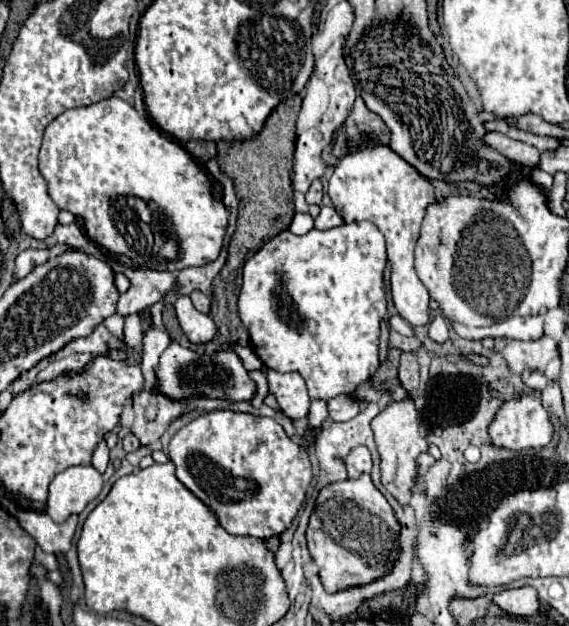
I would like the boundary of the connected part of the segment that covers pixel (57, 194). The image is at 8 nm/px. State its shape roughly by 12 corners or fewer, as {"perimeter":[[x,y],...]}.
{"perimeter":[[120,97],[44,131],[58,209],[140,269],[216,261],[208,173]]}

